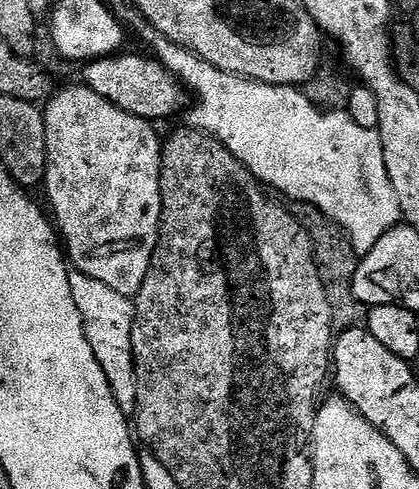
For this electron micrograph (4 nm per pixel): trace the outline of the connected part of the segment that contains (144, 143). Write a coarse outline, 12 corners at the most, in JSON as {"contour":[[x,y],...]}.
{"contour":[[82,84],[45,103],[70,265],[134,299],[163,215],[161,137]]}

